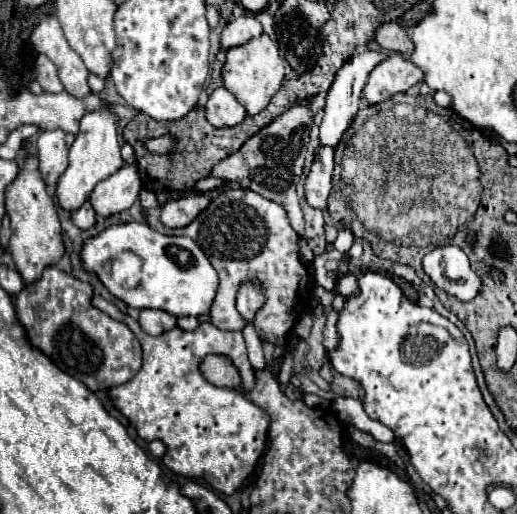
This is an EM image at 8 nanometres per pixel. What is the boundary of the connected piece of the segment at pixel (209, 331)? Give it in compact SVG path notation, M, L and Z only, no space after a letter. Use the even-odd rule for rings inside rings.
M101 295L93 297L93 305L101 311L105 311L109 317L123 321L139 339L143 347L143 367L141 371L127 383L117 385L109 391L109 397L113 405L131 421L131 425L137 429L139 437L145 441L161 439L167 445L167 453L163 457L163 463L177 475L183 477L201 477L205 479L213 489L233 495L239 485L255 471L259 457L263 455L263 449L268 440L269 415L253 405L243 393L235 389L223 389L207 383L199 371L199 363L205 355L209 353L221 353L235 357L235 365L241 371L243 387L253 389L255 385L255 371L247 359L247 349L245 349L245 339L241 337L239 331L221 331L211 323L201 323L195 331L183 331L179 327L165 331L161 335L149 335L145 333L135 319L131 319L127 313L121 313L113 303L105 301Z

